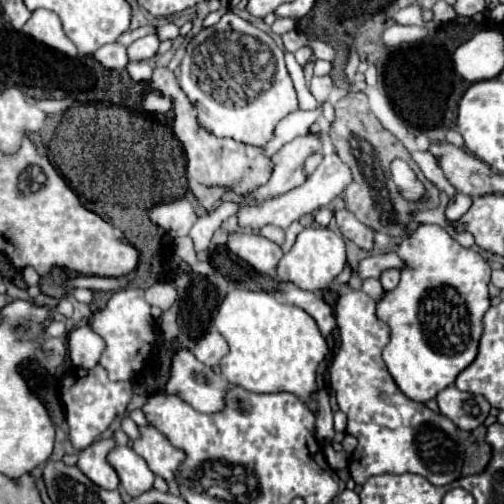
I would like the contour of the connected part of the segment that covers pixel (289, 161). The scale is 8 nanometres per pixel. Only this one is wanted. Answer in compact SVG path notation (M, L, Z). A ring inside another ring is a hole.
M306 134L300 138L294 138L292 142L284 144L274 156L272 156L272 176L266 184L258 186L254 192L246 194L248 200L268 200L280 194L290 192L292 188L300 186L304 178L304 162L312 152L322 150L324 134Z

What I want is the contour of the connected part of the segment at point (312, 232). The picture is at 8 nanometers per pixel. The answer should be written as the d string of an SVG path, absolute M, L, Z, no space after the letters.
M308 226L296 236L292 250L288 254L284 254L276 272L278 272L280 280L292 280L298 288L316 292L316 290L328 288L330 282L342 272L344 264L346 264L344 238L338 232L332 232L322 226Z

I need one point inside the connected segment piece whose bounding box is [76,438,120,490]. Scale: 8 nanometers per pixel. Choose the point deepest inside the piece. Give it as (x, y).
(92, 461)

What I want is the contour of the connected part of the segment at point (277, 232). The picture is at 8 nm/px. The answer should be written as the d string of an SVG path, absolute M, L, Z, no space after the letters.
M264 226L264 228L260 230L260 234L262 234L264 238L268 238L268 240L276 242L276 244L284 244L284 230L278 228L278 226Z

